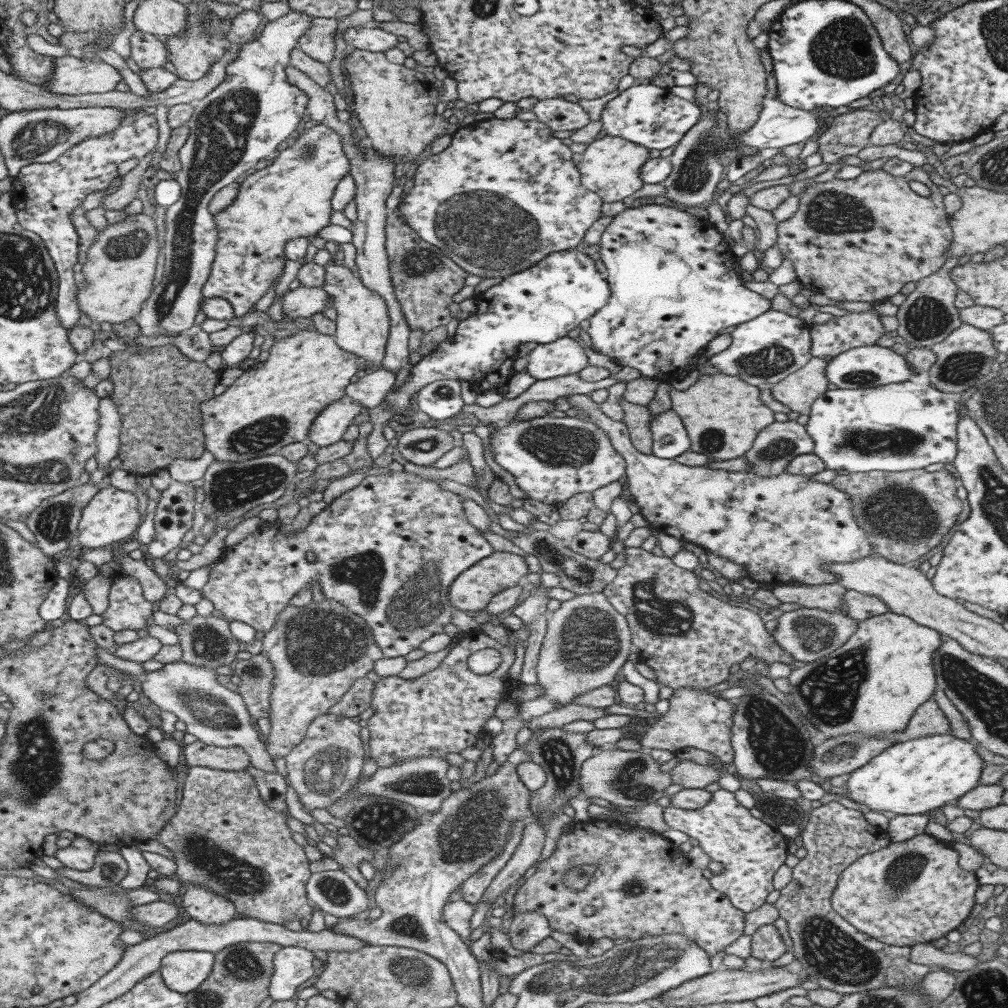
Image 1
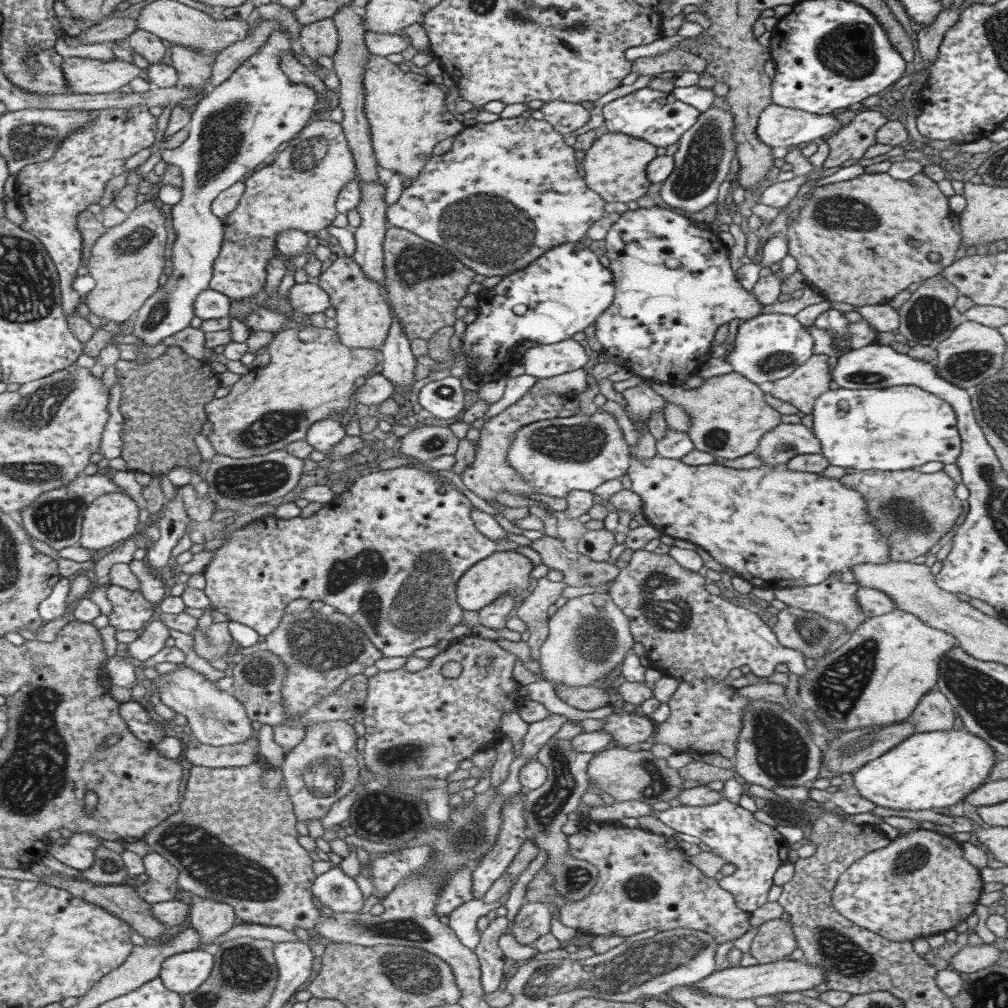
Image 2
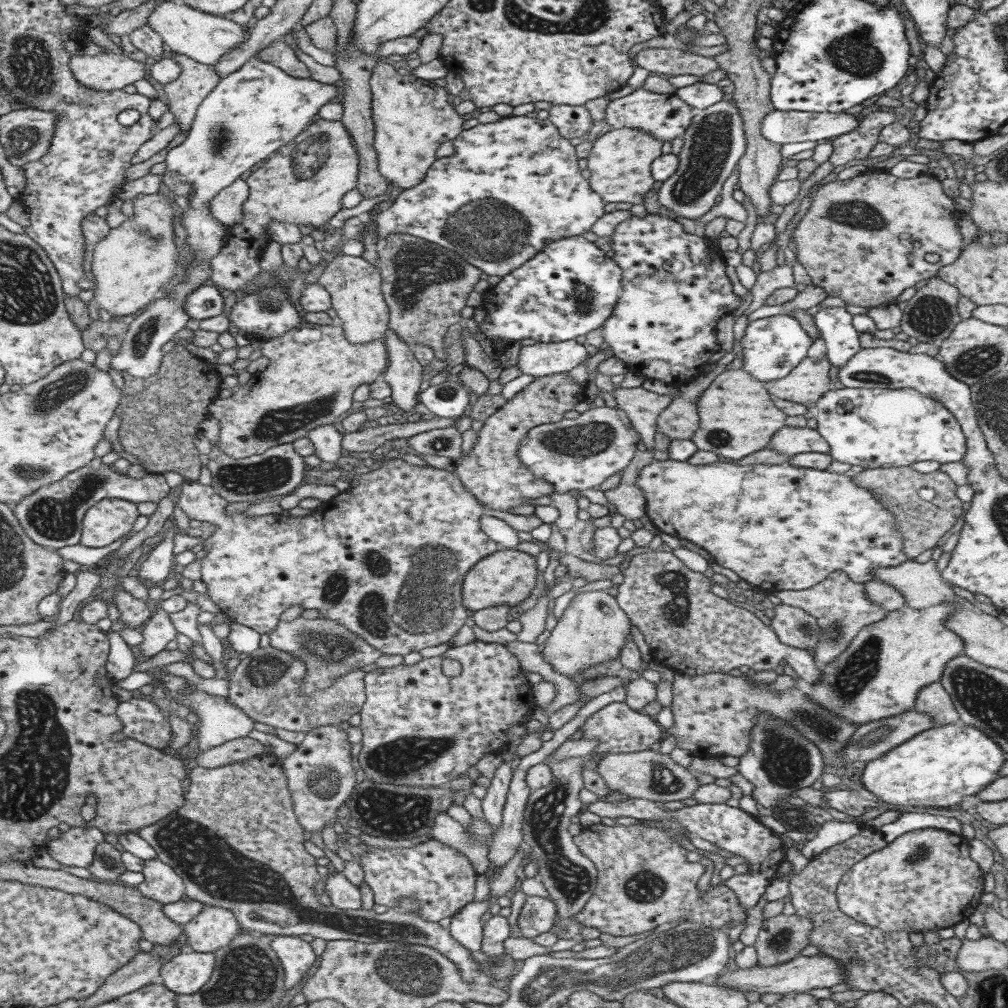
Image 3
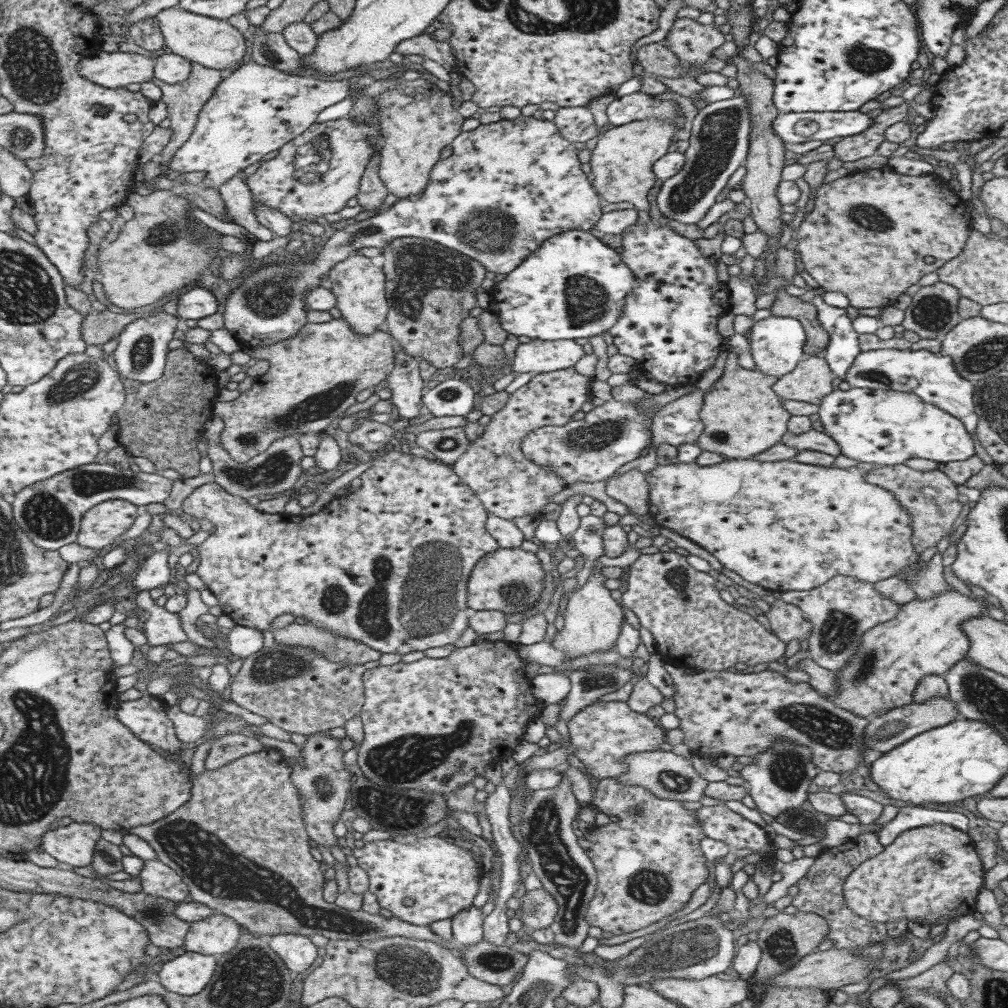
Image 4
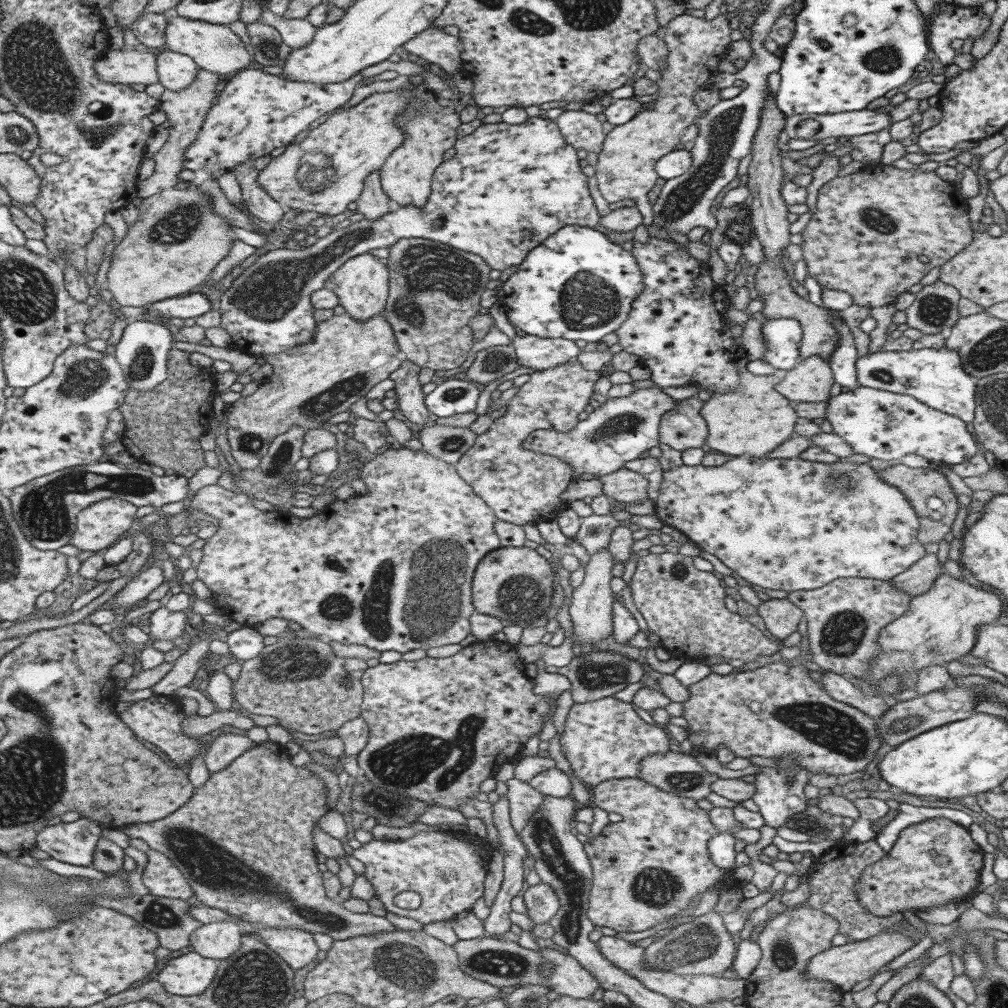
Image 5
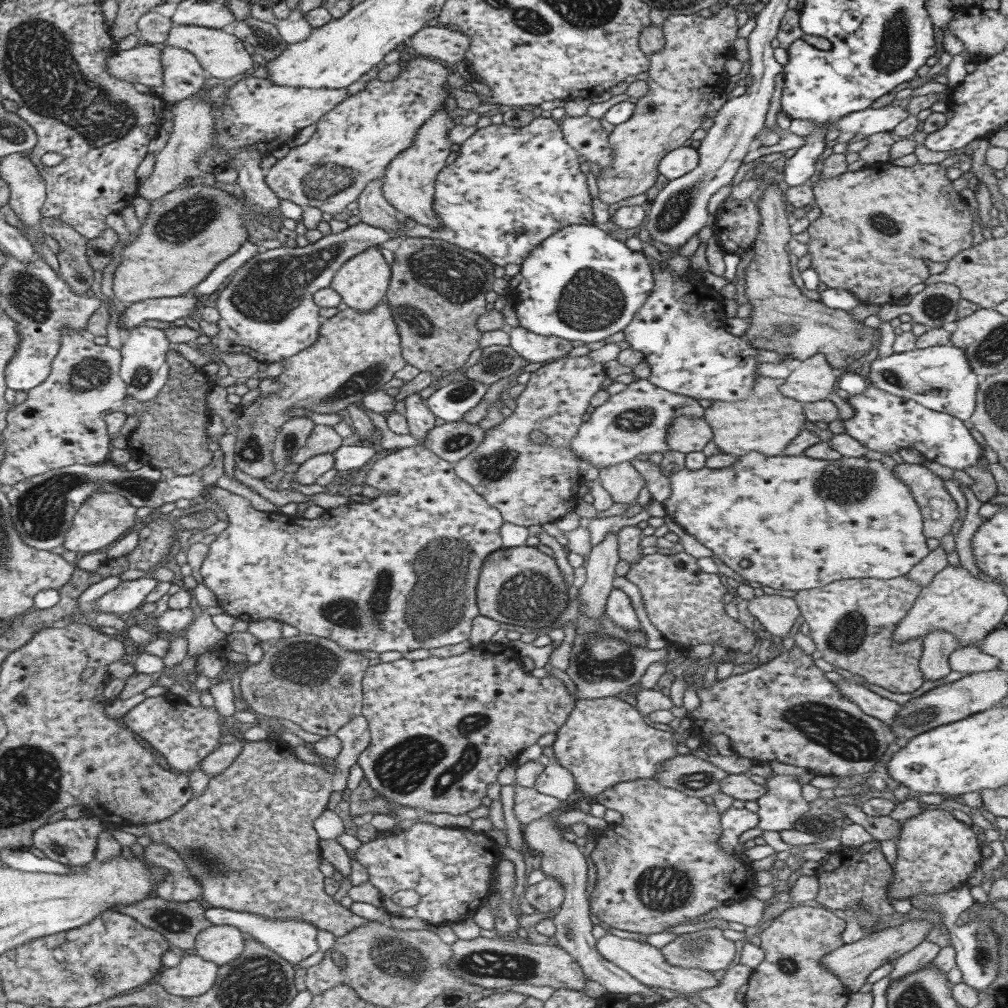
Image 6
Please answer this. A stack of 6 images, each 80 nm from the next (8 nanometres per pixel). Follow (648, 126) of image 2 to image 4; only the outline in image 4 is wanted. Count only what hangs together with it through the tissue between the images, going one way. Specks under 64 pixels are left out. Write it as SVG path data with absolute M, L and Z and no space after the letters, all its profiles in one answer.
M636 91L621 97L614 97L606 106L606 117L609 124L621 126L635 120L654 118L674 118L678 104L673 100L657 100L653 95Z

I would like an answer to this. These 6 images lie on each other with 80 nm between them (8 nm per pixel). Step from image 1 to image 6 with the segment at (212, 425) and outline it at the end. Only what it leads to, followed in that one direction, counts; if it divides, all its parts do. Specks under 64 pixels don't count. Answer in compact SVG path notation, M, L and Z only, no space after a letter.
M384 300L369 312L360 312L346 307L343 311L337 311L332 317L323 319L319 325L315 342L280 362L283 371L276 376L276 379L282 384L280 391L268 395L259 394L247 408L234 407L235 411L239 412L238 418L234 420L235 426L238 425L238 431L234 434L234 466L237 466L240 472L261 481L263 478L273 475L277 469L273 466L273 459L271 459L271 452L273 452L271 445L279 427L292 418L285 416L285 411L302 408L305 410L305 416L312 412L315 414L332 414L333 412L344 414L350 404L359 403L364 396L377 391L381 385L391 380L394 374L406 365L400 350L396 323L393 322L390 308Z

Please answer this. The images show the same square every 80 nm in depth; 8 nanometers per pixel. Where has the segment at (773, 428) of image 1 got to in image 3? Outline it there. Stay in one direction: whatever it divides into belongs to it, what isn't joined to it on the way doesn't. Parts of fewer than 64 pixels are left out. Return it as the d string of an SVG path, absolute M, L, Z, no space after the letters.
M783 426L771 436L766 448L787 457L805 452L829 454L827 442L814 429Z

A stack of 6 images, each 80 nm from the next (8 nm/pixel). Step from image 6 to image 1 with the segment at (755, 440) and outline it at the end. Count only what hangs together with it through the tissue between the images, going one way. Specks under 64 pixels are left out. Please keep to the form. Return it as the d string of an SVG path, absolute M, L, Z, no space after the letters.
M704 353L691 357L697 377L685 390L669 389L671 409L686 430L690 452L703 454L709 461L741 457L750 450L760 430L775 422L773 411L761 405L756 386L743 382L737 376L705 374L701 366L706 360Z

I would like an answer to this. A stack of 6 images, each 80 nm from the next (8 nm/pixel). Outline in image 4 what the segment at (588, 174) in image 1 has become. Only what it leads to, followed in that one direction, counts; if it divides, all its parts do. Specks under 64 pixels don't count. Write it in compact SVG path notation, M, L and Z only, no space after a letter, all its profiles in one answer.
M678 105L674 118L668 120L635 120L599 134L595 146L590 151L589 166L593 174L590 184L604 203L630 202L635 210L649 214L647 191L656 184L652 164L668 153L667 146L674 140L673 133L685 122L680 110Z

